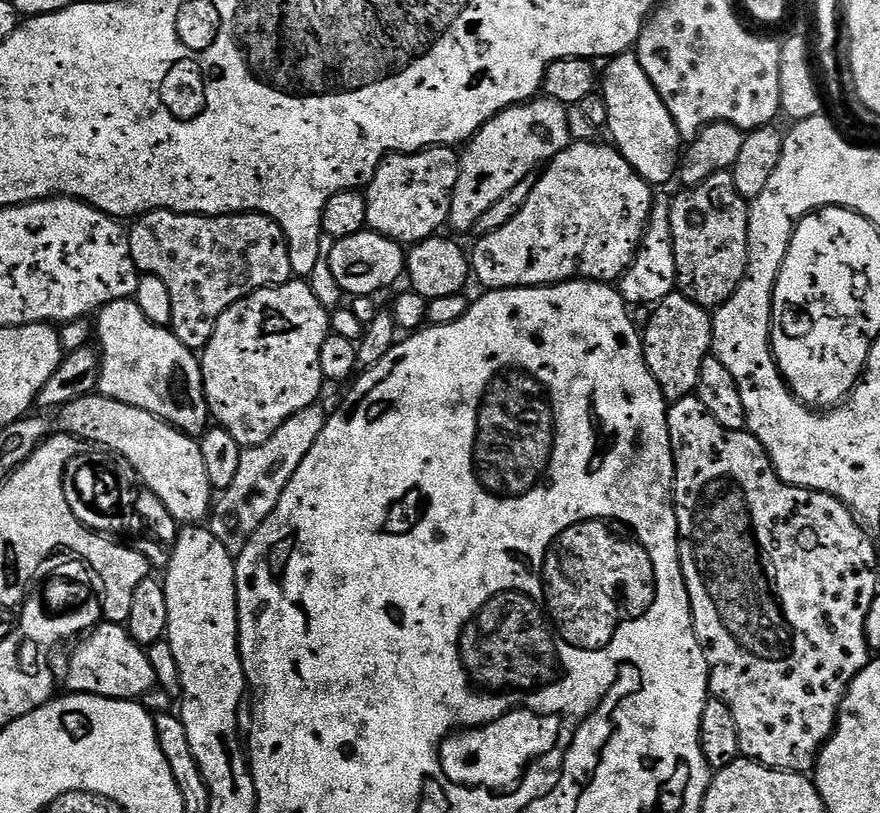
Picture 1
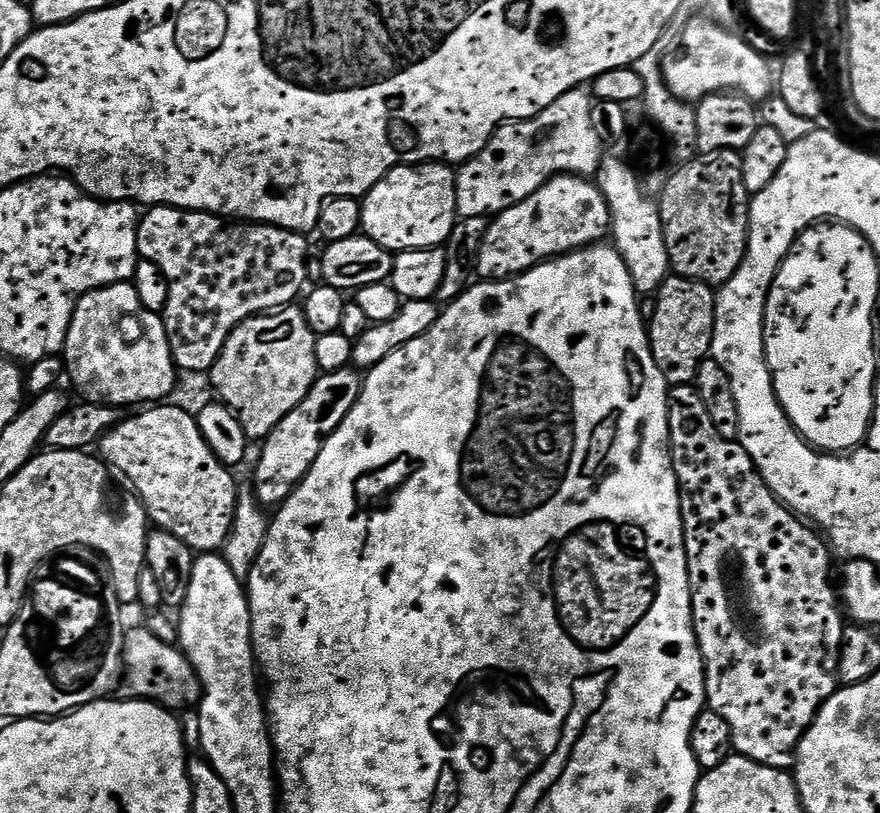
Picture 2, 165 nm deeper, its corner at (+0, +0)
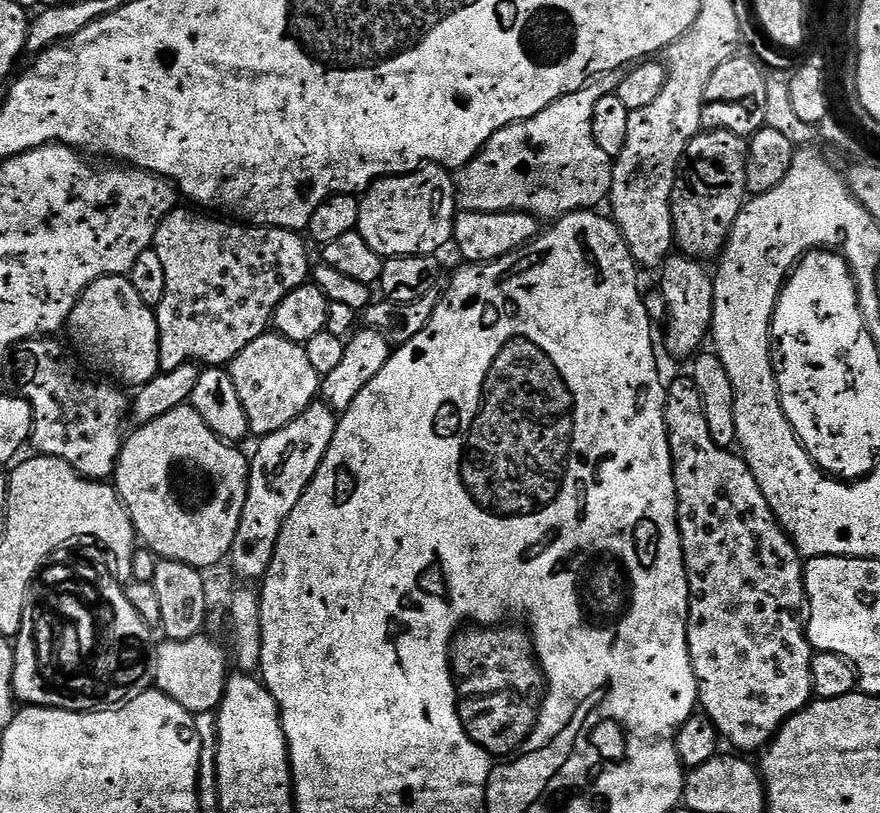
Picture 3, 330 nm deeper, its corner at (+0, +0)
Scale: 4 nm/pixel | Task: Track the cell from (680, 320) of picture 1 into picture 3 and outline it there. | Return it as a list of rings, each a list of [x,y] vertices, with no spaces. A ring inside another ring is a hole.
[[[672,254],[663,263],[662,271],[659,273],[661,276],[658,290],[664,295],[668,311],[666,317],[668,329],[664,332],[664,344],[668,347],[669,354],[677,356],[680,360],[686,359],[687,361],[695,357],[705,347],[712,331],[714,276],[711,271],[707,272],[704,268],[707,267],[701,261],[691,260],[683,254]]]

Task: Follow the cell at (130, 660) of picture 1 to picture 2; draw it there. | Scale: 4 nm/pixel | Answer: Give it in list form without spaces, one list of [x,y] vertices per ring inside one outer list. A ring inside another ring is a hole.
[[[147,626],[129,627],[124,633],[122,684],[128,687],[129,697],[151,700],[169,710],[195,709],[202,695],[194,666],[190,666],[184,653],[176,644],[167,644],[162,642],[162,638],[154,638]]]

